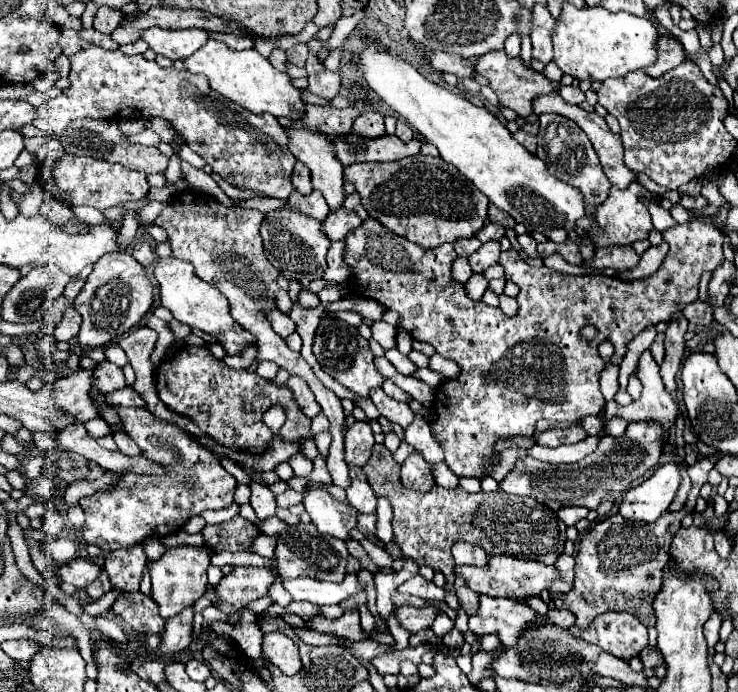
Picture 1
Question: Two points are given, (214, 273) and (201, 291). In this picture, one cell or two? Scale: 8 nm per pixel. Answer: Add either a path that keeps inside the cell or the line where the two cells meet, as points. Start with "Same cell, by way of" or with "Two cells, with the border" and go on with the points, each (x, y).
Two cells, with the border (171, 256), (192, 263), (193, 270), (200, 279), (217, 287), (218, 291), (223, 293), (230, 302), (232, 317), (236, 320), (236, 323), (243, 327)

